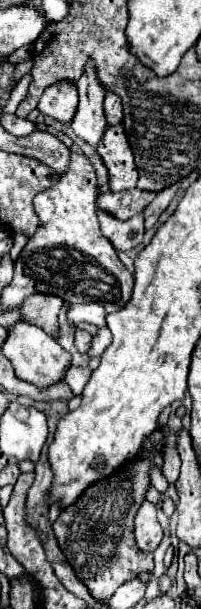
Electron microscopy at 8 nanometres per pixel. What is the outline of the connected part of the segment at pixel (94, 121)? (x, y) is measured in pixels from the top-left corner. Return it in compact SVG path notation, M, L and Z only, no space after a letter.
M91 59L85 65L85 73L81 75L81 81L77 81L77 89L79 89L79 109L71 121L71 127L77 137L97 147L97 143L101 141L107 129L107 121L103 113L105 87L97 77L97 69Z

